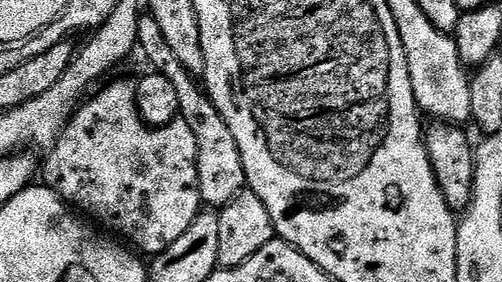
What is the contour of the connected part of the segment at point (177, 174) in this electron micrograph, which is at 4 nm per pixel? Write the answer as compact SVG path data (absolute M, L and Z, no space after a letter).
M130 79L107 84L72 113L72 119L62 130L58 142L47 153L45 160L48 161L42 164L43 183L57 192L61 200L77 213L85 217L93 216L101 229L109 228L104 230L117 232L112 233L117 237L125 236L120 238L133 249L139 250L145 257L155 258L174 246L174 242L178 242L178 238L190 230L202 211L194 130L190 130L190 126L186 126L186 122L179 118L161 128L151 128L140 117L135 83Z

